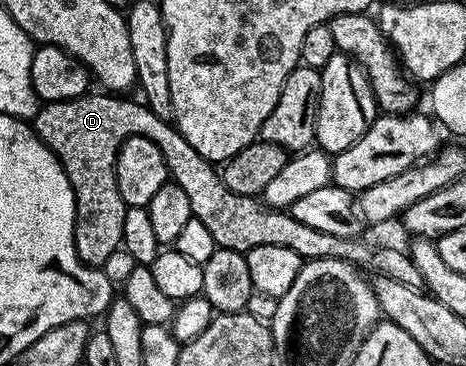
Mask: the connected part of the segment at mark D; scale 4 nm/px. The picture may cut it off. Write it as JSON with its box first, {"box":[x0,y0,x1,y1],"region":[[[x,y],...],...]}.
{"box":[31,91,424,289],"region":[[[86,91],[82,97],[72,97],[62,101],[46,101],[38,108],[37,113],[31,119],[37,138],[44,143],[59,159],[63,171],[73,188],[75,195],[75,251],[84,265],[94,267],[108,266],[108,261],[112,259],[113,252],[122,248],[123,239],[123,219],[127,208],[123,195],[119,195],[119,183],[117,182],[117,150],[120,149],[129,137],[146,137],[156,143],[156,146],[164,155],[164,162],[167,163],[170,180],[186,192],[187,199],[190,200],[193,217],[199,219],[206,225],[207,231],[215,239],[218,248],[235,250],[240,253],[248,253],[255,247],[274,244],[281,247],[289,247],[304,260],[315,258],[339,258],[349,264],[359,267],[369,265],[376,274],[395,279],[397,282],[405,283],[409,287],[416,289],[424,288],[423,279],[419,267],[415,266],[414,261],[406,252],[401,252],[395,247],[377,247],[361,241],[359,237],[341,237],[328,235],[326,232],[316,231],[315,228],[308,227],[305,223],[299,223],[286,210],[269,208],[258,198],[237,195],[230,188],[227,188],[221,179],[220,172],[216,166],[209,162],[193,147],[183,139],[183,135],[177,130],[176,124],[168,120],[159,118],[151,111],[148,106],[140,100],[132,101],[129,95],[114,95],[109,91]]]}

